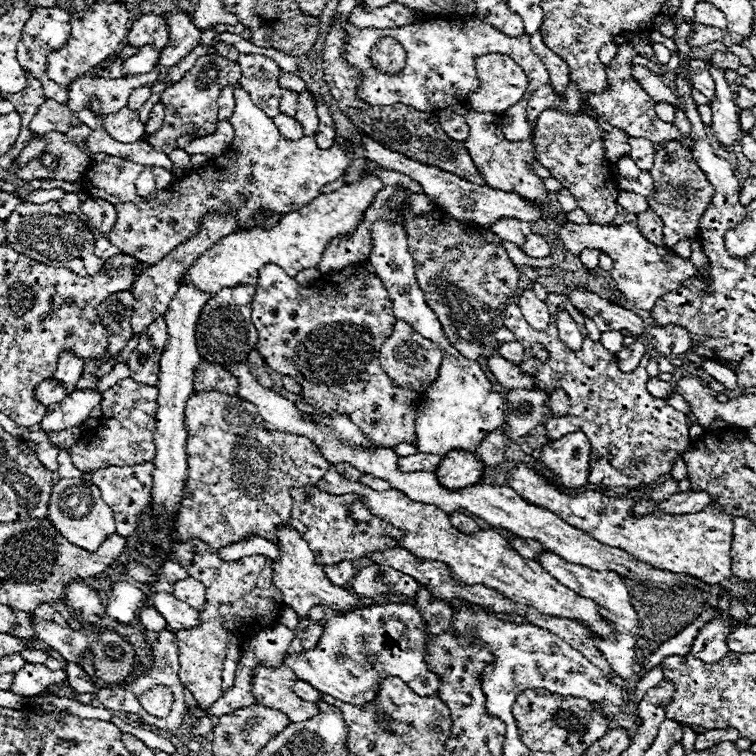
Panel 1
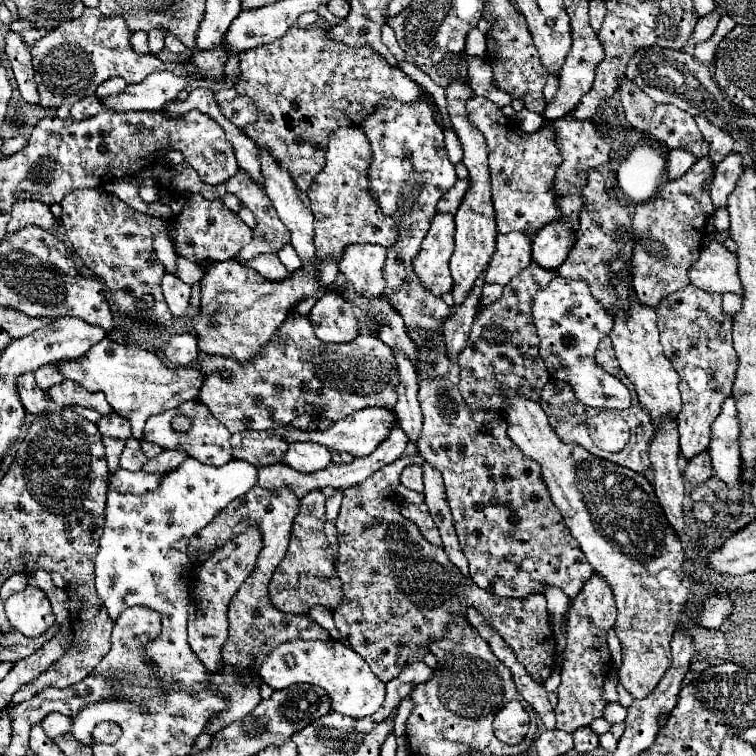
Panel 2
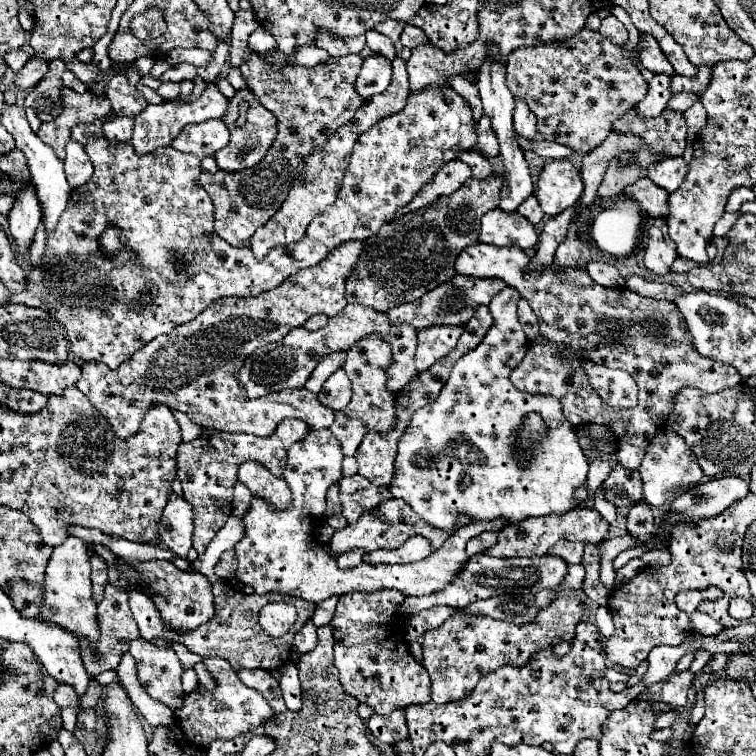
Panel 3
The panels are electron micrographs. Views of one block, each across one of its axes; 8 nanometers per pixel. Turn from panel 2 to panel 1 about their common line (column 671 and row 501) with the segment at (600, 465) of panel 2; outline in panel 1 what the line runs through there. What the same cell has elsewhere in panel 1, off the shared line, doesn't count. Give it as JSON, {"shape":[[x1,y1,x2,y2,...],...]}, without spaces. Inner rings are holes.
{"shape":[[520,464,512,468,508,486,512,486,524,500,530,500,530,504,550,508,550,512,562,516,562,520,574,524,574,528,590,532,590,536,602,540,602,544,614,544,656,568,696,576,712,584,720,584,732,576,732,516,724,514,716,504,710,504,696,514,650,514,640,518,632,514,634,504,644,500,644,496,672,496,672,490,678,490,678,482,674,478,664,478,664,482,658,482,634,498,612,498,598,490,586,490,578,496,570,496,562,494,546,476,528,464]]}

